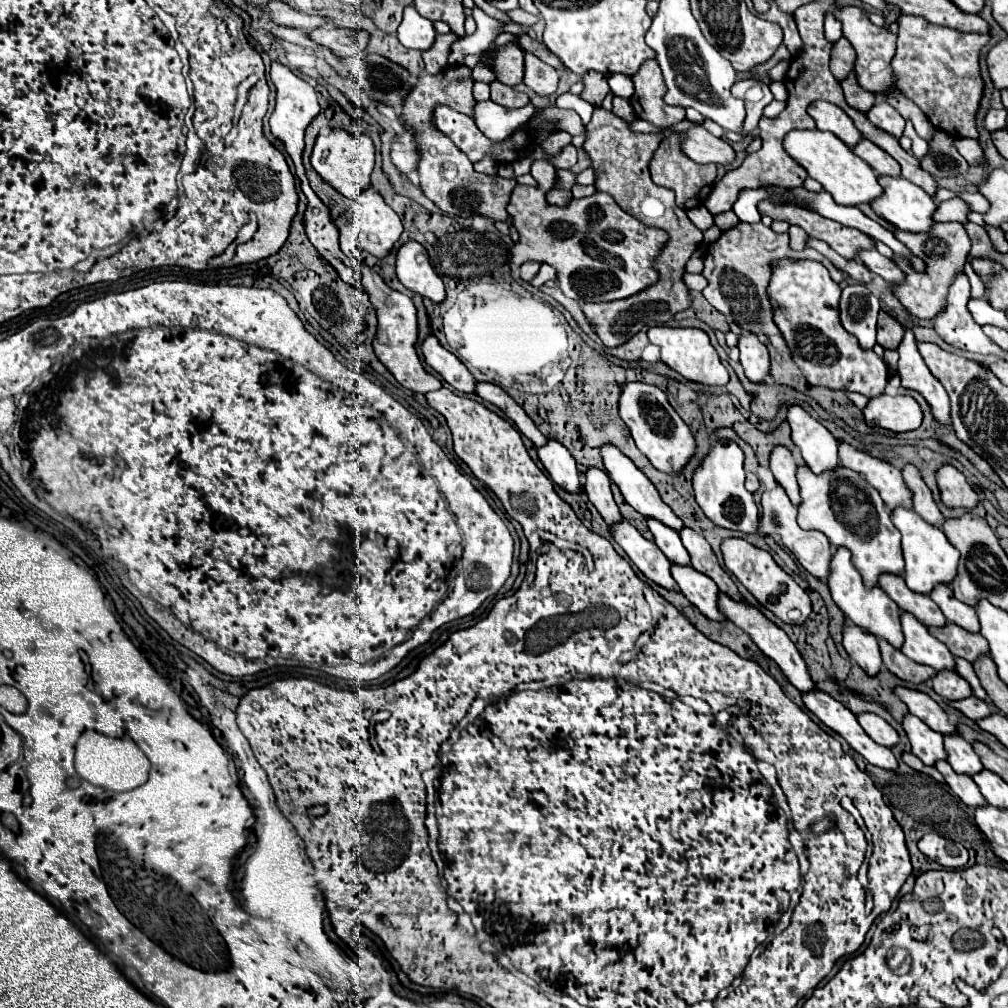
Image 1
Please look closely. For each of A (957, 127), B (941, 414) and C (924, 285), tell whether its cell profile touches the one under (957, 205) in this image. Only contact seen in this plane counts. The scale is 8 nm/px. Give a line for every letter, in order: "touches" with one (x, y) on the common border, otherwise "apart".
A: apart
B: apart
C: touches (949, 222)

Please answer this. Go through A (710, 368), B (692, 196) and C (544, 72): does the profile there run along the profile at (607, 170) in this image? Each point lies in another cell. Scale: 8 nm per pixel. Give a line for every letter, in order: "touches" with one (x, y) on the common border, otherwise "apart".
A: touches (658, 325)
B: touches (659, 184)
C: apart

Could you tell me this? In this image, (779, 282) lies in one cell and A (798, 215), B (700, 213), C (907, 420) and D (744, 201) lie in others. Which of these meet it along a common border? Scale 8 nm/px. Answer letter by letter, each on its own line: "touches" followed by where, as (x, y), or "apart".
A: apart
B: apart
C: touches (876, 396)
D: apart

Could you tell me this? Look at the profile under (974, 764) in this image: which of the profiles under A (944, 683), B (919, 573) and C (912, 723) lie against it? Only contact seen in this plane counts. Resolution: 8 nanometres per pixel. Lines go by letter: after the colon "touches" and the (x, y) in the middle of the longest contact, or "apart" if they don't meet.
A: apart
B: apart
C: touches (944, 747)

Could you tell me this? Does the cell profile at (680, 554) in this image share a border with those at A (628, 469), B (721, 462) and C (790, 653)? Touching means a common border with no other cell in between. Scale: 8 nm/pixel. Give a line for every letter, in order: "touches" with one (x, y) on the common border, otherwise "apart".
A: touches (663, 524)
B: apart
C: apart

